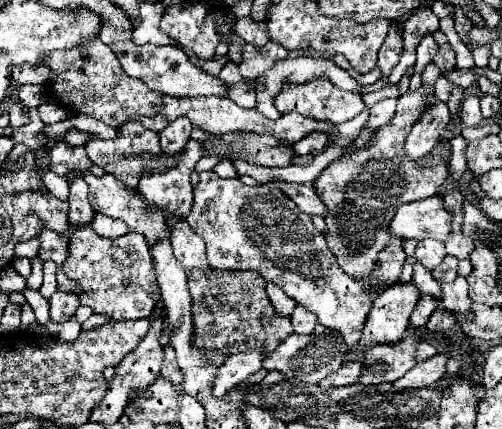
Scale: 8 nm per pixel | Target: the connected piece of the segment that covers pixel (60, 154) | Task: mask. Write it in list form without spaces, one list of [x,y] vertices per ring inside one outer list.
[[[57,142],[55,148],[51,150],[51,166],[49,170],[53,170],[59,176],[65,176],[69,170],[87,170],[93,162],[89,160],[85,146],[83,148],[69,148],[69,144],[65,142]]]

